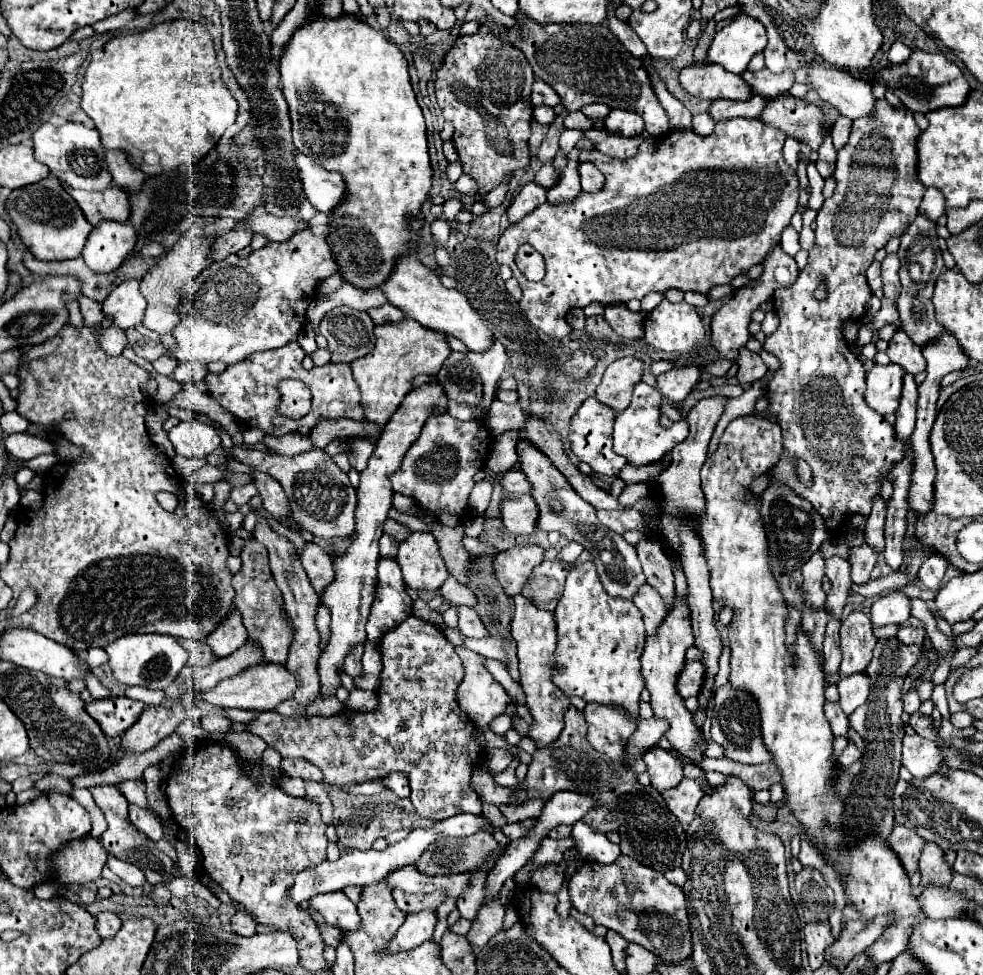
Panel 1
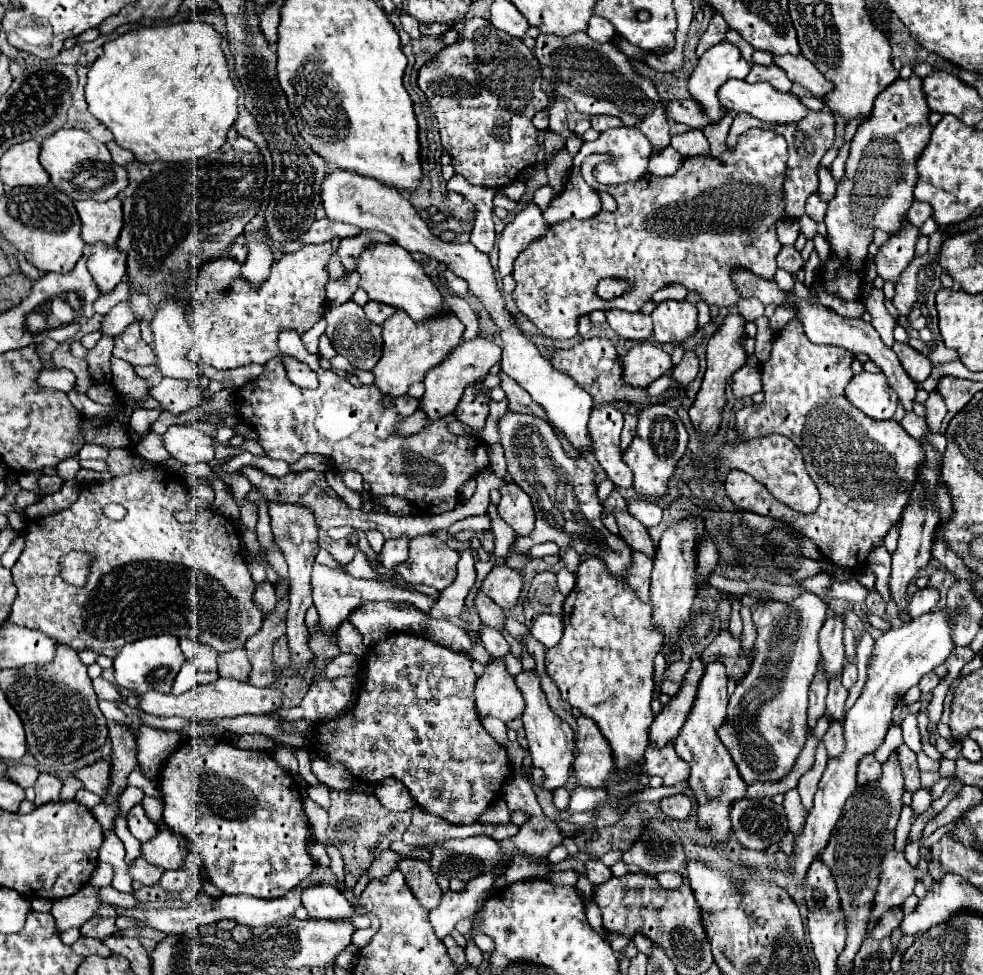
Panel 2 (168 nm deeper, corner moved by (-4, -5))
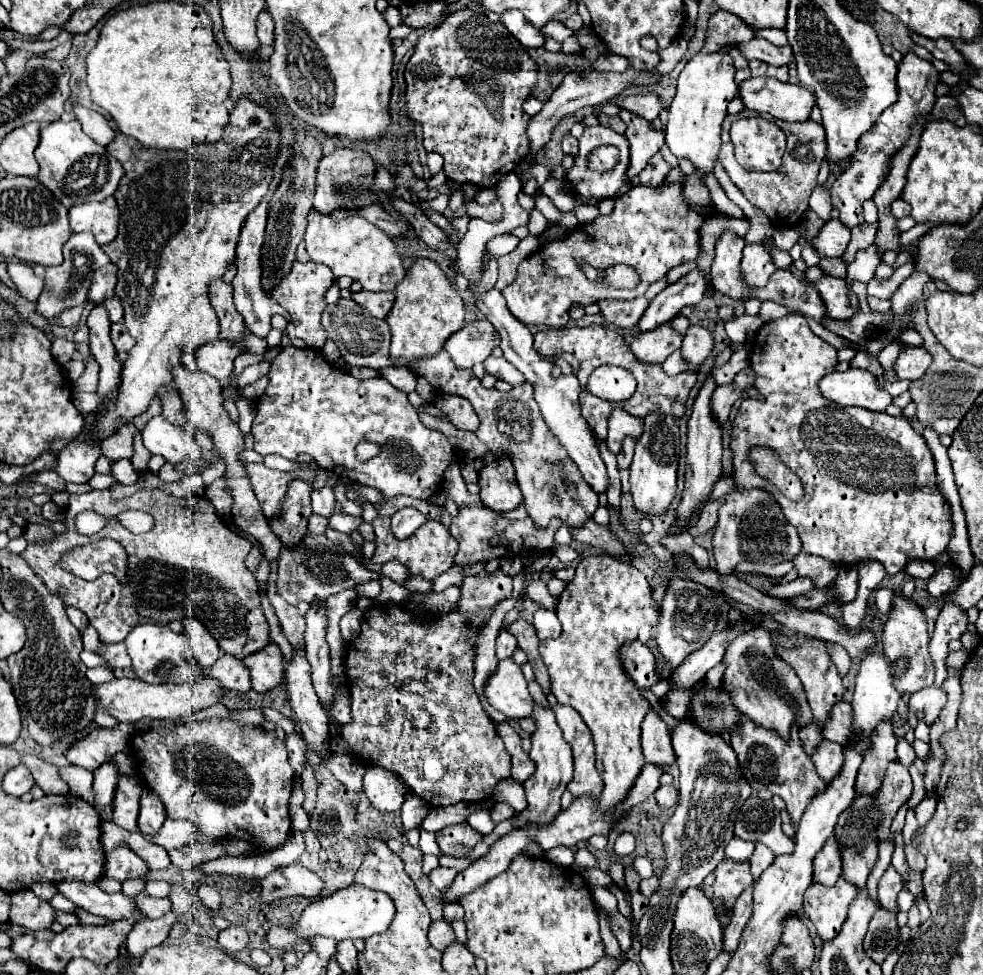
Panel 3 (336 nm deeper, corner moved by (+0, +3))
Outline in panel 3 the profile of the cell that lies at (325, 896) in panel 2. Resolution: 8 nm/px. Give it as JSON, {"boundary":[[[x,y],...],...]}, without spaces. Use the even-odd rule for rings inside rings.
{"boundary":[[[292,862],[288,866],[276,868],[262,880],[262,894],[260,902],[270,904],[278,898],[288,898],[288,896],[302,896],[302,898],[314,898],[322,890],[322,880],[304,868],[298,862]]]}

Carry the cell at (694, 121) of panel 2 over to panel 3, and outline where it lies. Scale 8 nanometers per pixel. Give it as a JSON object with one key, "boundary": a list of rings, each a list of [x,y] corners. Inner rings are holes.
{"boundary":[[[638,94],[638,96],[626,96],[626,98],[612,98],[612,104],[616,104],[622,110],[628,110],[636,116],[642,116],[646,120],[656,118],[662,112],[662,100],[656,94]]]}

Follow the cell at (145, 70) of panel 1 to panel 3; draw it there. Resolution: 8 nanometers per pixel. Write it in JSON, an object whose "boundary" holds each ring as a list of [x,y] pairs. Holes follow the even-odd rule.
{"boundary":[[[150,2],[130,6],[110,16],[100,30],[98,44],[86,58],[92,102],[116,120],[118,130],[140,140],[146,148],[184,150],[196,144],[212,144],[228,126],[226,98],[230,92],[228,62],[212,34],[212,20],[198,4]]]}

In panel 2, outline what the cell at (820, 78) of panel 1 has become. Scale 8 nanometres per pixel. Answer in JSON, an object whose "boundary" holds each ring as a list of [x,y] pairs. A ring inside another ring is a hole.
{"boundary":[[[780,56],[774,58],[774,62],[786,70],[792,82],[802,84],[812,96],[824,98],[834,90],[834,84],[824,74],[820,74],[820,70],[816,70],[816,66],[804,56]]]}

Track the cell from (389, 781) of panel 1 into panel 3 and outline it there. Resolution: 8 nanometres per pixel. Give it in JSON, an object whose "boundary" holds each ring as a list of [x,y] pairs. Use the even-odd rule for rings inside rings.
{"boundary":[[[368,766],[364,774],[364,794],[368,796],[370,804],[380,812],[396,812],[400,810],[404,802],[404,794],[408,788],[404,782],[392,774],[390,770],[384,770],[382,766]]]}

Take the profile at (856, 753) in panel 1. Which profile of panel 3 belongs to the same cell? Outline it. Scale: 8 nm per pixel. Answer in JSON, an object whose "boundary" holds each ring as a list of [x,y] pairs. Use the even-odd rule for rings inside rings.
{"boundary":[[[880,722],[870,734],[870,748],[862,754],[856,776],[856,794],[872,794],[880,788],[888,762],[896,760],[896,736],[890,722]]]}

